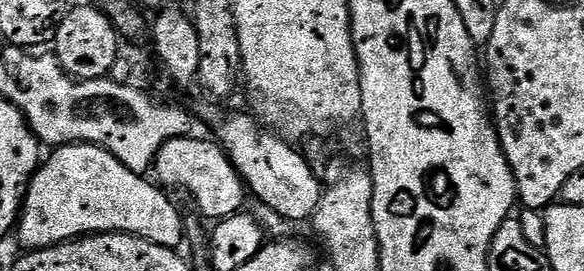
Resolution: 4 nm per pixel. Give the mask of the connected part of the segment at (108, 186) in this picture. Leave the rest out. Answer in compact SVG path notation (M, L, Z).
M89 144L63 145L51 153L31 179L22 202L16 236L23 250L47 249L92 233L127 233L160 247L171 247L170 237L183 236L182 213L170 202L171 194L130 171L116 155Z

